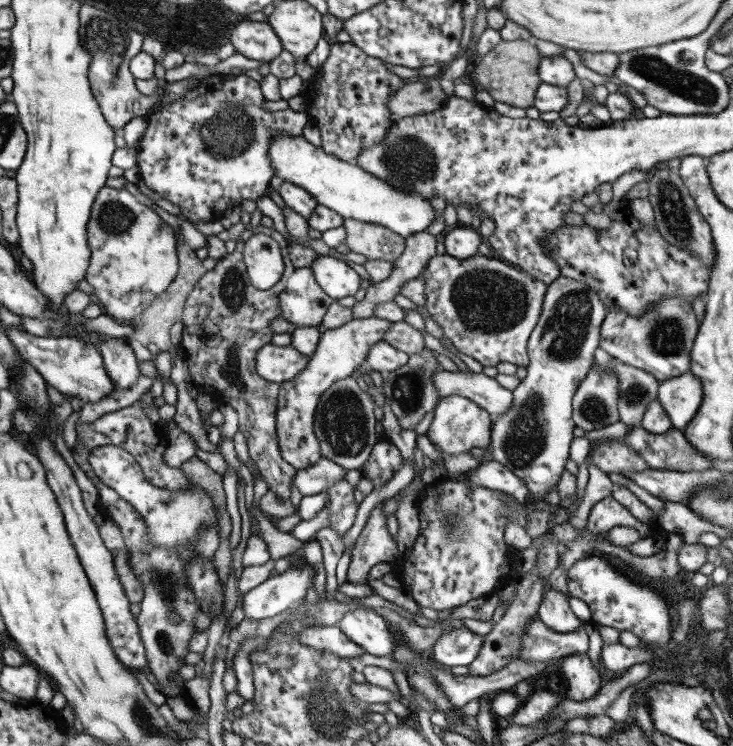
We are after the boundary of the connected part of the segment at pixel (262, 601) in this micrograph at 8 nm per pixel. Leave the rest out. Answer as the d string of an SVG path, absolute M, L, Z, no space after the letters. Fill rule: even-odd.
M301 565L269 577L242 596L239 605L244 618L263 620L283 615L285 610L295 610L303 602L314 576L313 566Z

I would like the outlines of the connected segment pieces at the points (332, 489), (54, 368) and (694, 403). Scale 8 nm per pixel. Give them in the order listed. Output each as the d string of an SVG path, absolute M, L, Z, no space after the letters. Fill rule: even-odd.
M345 480L335 481L326 490L326 507L329 513L328 527L335 530L339 536L345 534L351 528L355 518L357 505L353 501L353 488Z
M4 327L4 333L19 353L23 361L28 362L50 384L65 397L77 397L81 402L99 402L105 396L110 396L114 382L104 369L102 358L96 348L77 337L39 337L25 330Z
M687 371L678 377L660 381L655 398L663 407L672 426L682 430L701 404L701 381Z

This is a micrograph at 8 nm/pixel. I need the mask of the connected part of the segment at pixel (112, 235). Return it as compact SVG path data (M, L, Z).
M102 186L91 204L86 226L90 259L84 279L93 288L102 313L130 323L160 292L178 269L175 232L124 188Z

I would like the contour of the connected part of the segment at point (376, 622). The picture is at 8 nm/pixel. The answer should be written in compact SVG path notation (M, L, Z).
M359 608L345 612L336 626L353 644L363 649L365 653L373 656L390 656L394 649L392 634L387 632L385 621L381 617L373 614L369 608Z

